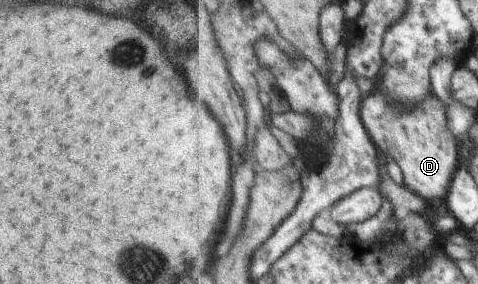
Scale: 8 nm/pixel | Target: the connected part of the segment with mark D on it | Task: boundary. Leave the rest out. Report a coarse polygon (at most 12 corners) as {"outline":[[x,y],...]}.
{"outline":[[432,90],[400,112],[386,94],[361,117],[380,152],[426,200],[449,193],[460,144]]}

